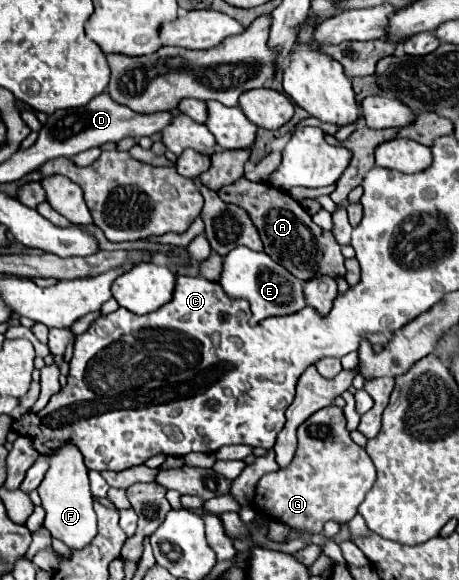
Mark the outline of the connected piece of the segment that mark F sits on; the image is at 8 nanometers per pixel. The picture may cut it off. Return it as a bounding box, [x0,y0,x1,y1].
[38,442,96,548]

